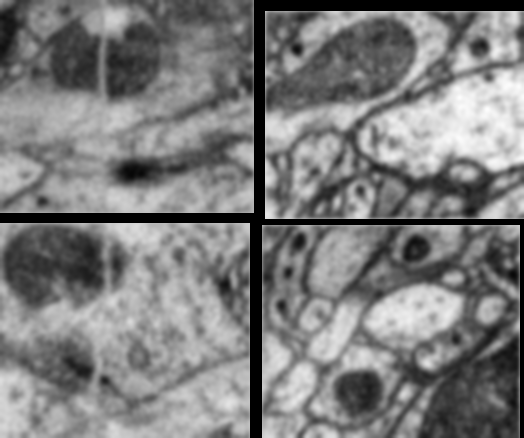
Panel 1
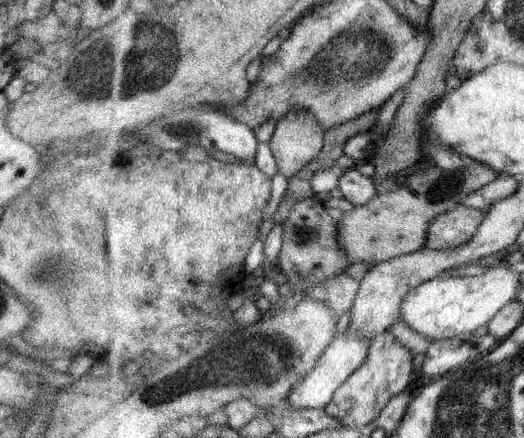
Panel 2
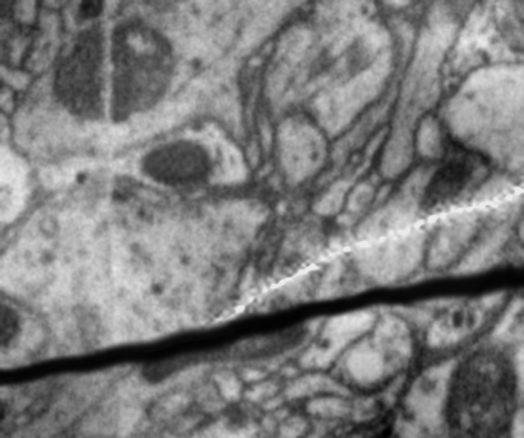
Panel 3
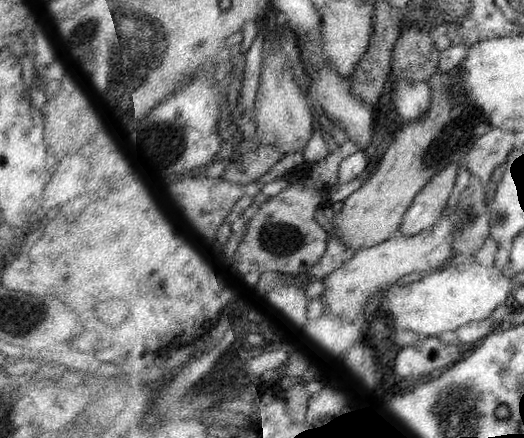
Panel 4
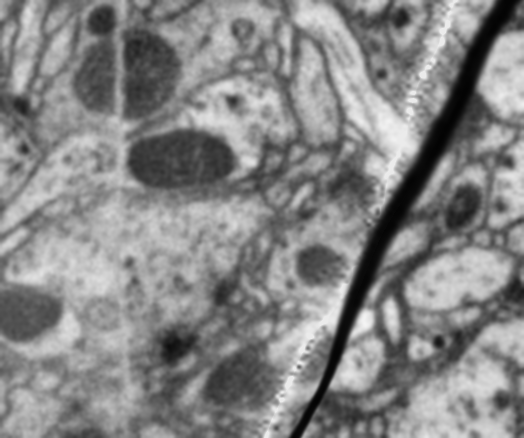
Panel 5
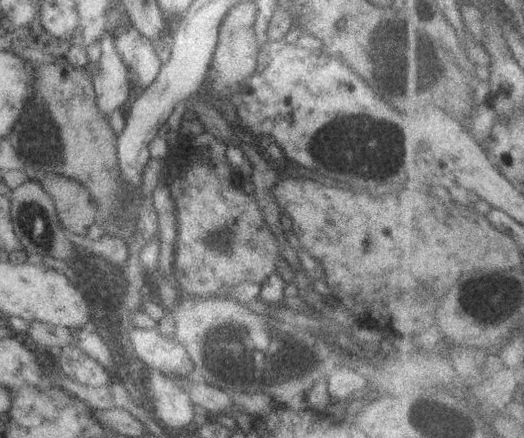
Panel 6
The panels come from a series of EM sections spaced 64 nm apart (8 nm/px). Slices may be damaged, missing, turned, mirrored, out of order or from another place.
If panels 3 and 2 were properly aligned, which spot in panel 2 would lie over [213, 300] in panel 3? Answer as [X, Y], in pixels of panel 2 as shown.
[220, 269]

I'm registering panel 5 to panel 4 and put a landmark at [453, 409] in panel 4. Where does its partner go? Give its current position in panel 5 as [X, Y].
[459, 392]

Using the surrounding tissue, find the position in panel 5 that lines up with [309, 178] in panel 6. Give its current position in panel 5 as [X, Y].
[230, 192]

